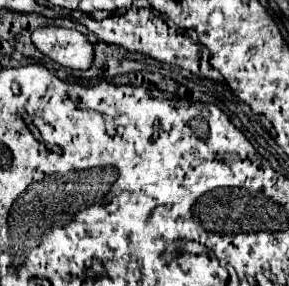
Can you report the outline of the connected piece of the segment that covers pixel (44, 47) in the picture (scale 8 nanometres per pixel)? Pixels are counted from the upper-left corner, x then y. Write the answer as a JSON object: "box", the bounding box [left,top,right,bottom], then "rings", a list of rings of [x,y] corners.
{"box":[31,27,93,69],"rings":[[[37,27],[31,33],[33,45],[69,69],[89,69],[93,63],[93,45],[75,29],[65,27]]]}

